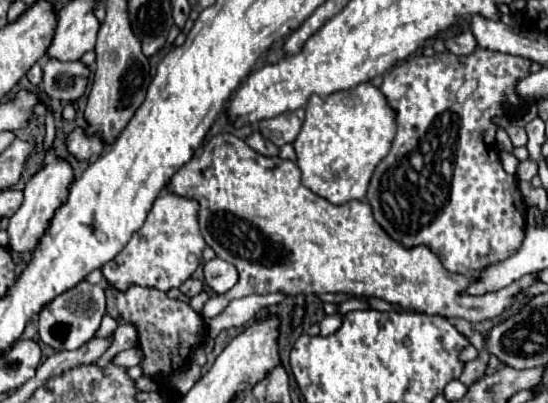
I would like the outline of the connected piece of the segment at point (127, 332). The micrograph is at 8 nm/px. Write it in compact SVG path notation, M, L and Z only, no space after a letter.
M120 321L120 327L114 331L114 341L112 341L112 345L110 345L108 351L96 361L96 365L108 363L108 359L110 359L112 355L116 355L116 353L120 353L120 351L124 351L124 349L130 349L132 345L138 345L138 333L136 333L136 329L134 329L132 325L128 325L126 321Z

